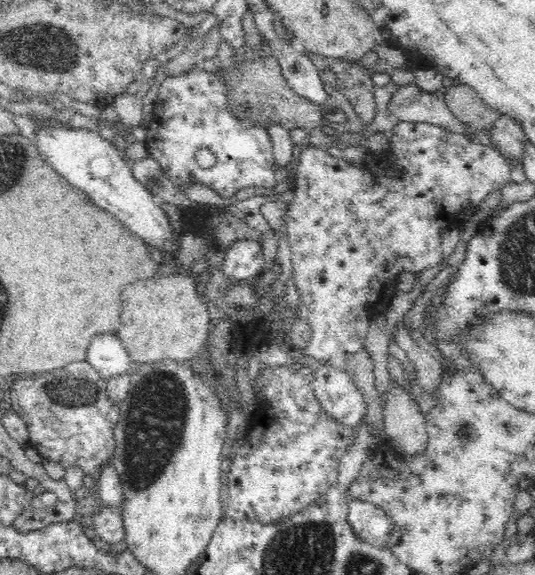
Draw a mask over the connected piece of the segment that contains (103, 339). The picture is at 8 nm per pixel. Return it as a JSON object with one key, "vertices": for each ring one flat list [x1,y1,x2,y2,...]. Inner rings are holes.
{"vertices":[[115,334,95,336,88,346,86,361,104,379,132,372,129,353]]}

